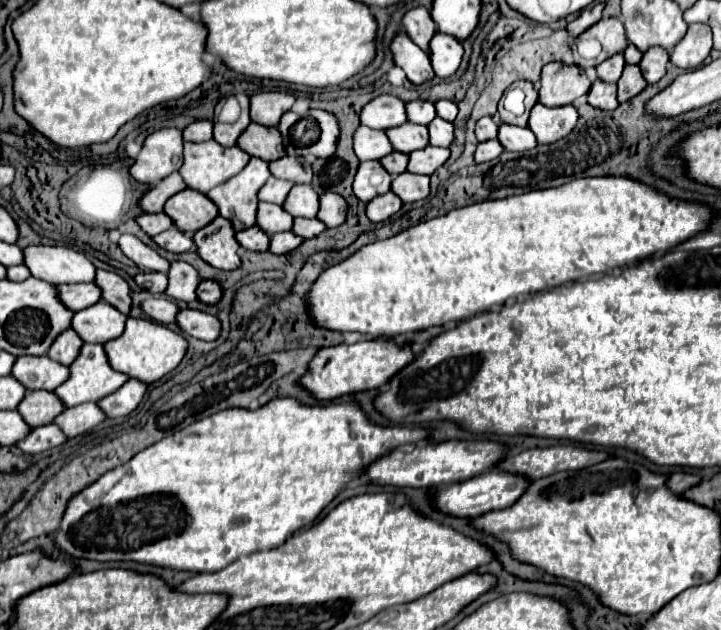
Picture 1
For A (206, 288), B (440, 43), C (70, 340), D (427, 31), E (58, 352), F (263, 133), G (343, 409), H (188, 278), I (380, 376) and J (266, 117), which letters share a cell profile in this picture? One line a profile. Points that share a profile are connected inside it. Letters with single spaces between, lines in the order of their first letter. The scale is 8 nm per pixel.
A
B
C E
D
F
G
H
I
J

